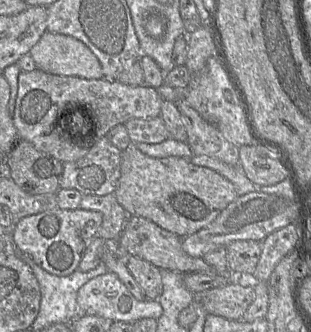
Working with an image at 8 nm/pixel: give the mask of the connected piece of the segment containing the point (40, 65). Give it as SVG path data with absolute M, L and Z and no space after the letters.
M46 31L29 52L36 69L62 76L102 79L96 55L80 40Z

